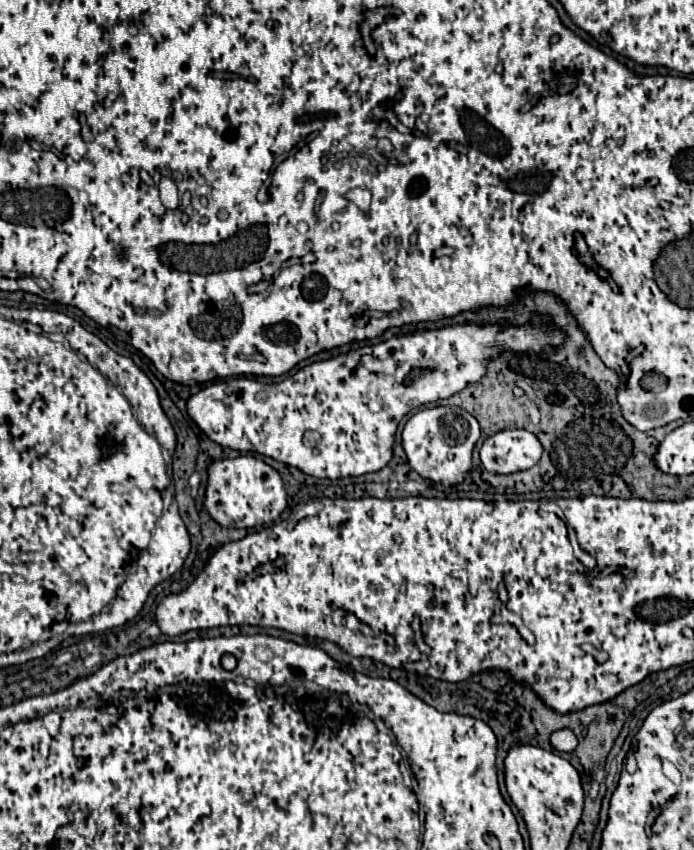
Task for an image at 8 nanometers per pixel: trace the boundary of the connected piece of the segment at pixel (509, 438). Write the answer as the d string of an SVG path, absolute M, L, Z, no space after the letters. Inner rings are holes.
M524 429L501 430L481 446L481 462L493 474L513 474L535 466L541 458L541 442Z

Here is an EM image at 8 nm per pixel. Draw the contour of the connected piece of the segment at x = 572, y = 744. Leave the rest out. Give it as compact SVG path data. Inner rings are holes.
M563 728L563 730L555 730L549 738L551 746L559 752L573 752L577 748L577 736L573 734L573 730Z

